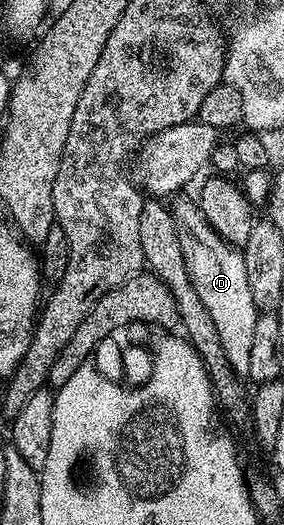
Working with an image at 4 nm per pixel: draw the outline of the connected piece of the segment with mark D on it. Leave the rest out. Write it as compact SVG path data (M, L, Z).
M197 205L182 206L176 210L176 223L180 231L179 244L184 253L183 260L192 288L196 290L204 308L212 316L212 323L216 326L216 333L228 364L238 376L249 375L248 351L252 346L252 332L260 310L254 305L248 288L248 268L244 268L242 250L218 235L206 222Z

